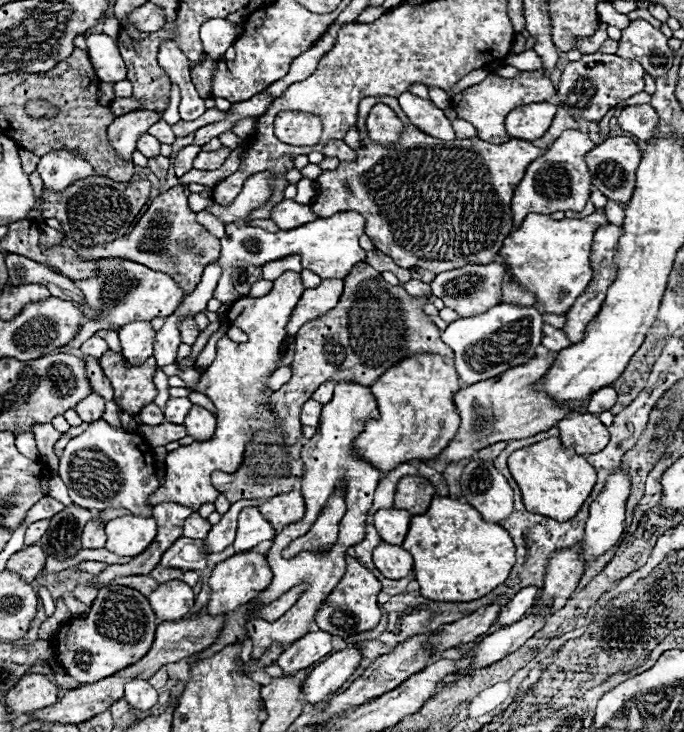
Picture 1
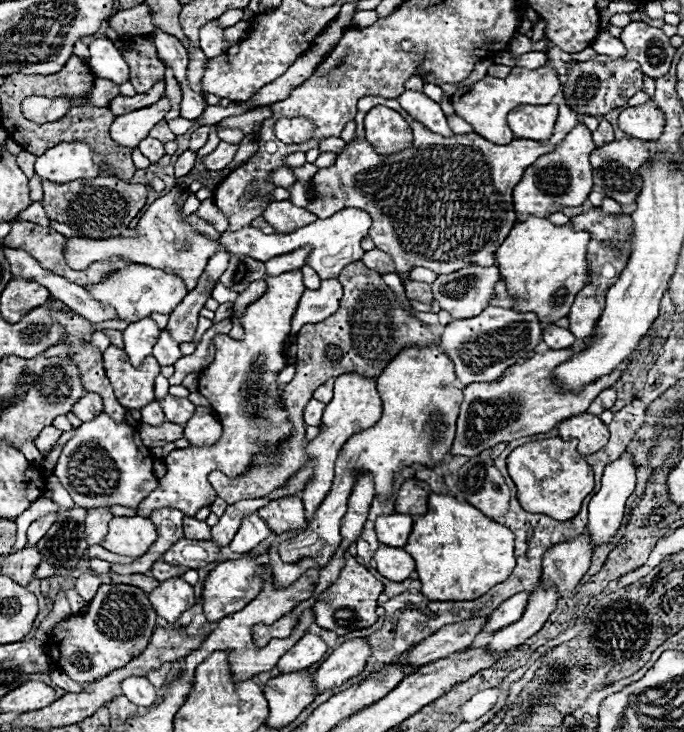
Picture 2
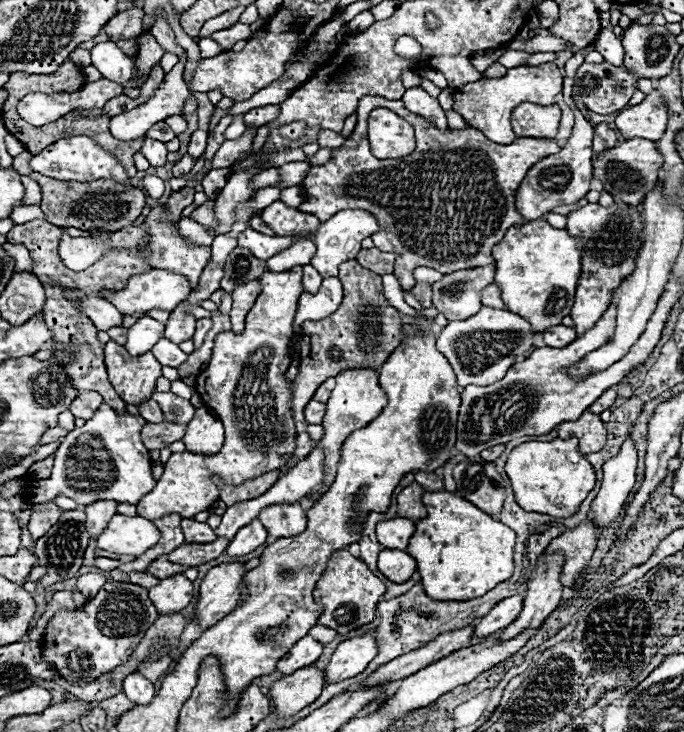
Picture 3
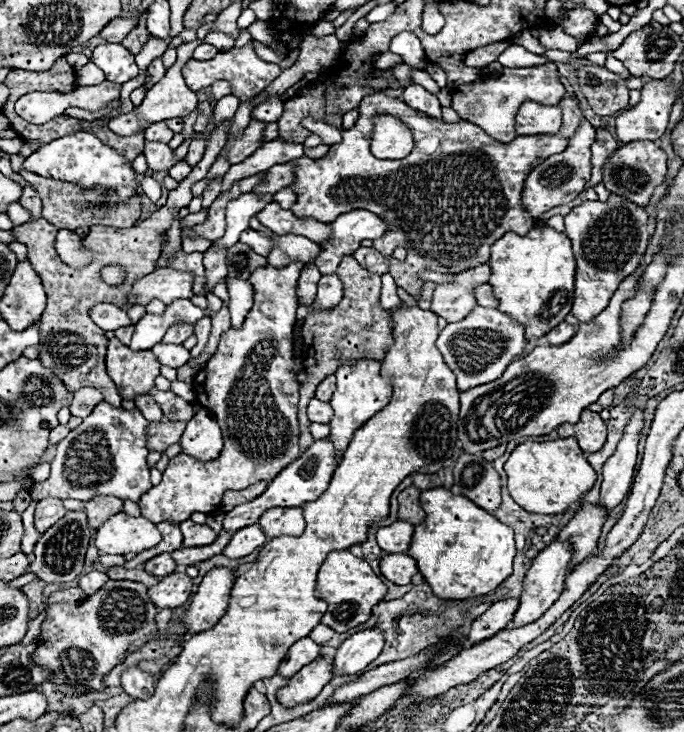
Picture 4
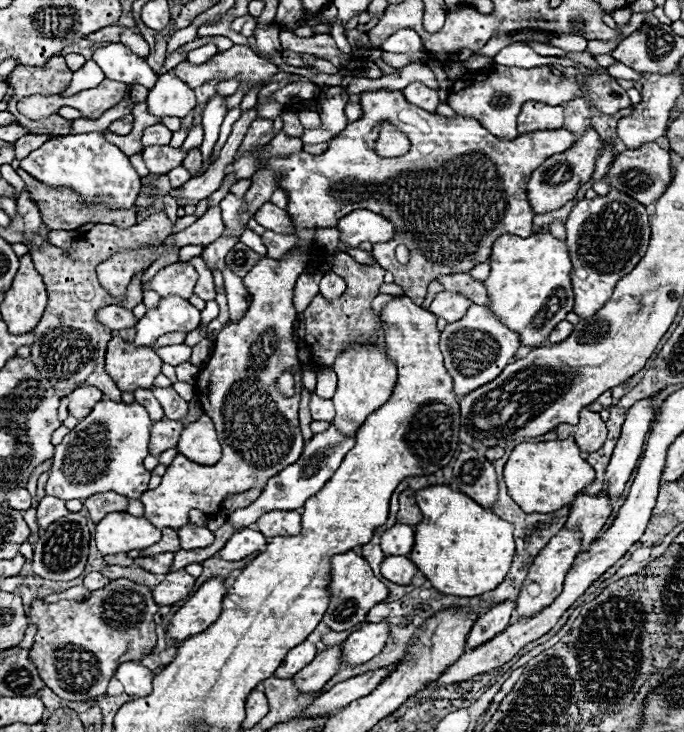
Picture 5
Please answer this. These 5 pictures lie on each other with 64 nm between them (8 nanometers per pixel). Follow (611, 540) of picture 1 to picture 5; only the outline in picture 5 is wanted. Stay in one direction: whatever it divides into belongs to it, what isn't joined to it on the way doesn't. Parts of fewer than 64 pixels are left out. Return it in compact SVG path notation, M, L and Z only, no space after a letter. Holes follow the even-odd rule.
M644 398L636 402L622 424L622 434L618 438L618 444L614 448L612 460L606 468L606 492L612 500L618 500L624 492L626 482L630 480L632 470L636 468L636 462L642 454L642 444L646 440L646 434L650 430L650 424L654 422L656 408L652 406L652 398Z

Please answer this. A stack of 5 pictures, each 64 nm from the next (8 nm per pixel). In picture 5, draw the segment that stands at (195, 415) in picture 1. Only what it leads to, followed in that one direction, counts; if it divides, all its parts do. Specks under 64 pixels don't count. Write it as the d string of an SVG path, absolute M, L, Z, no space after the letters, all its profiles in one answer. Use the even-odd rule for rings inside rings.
M206 414L182 430L182 436L178 442L178 452L202 466L210 466L210 464L218 462L220 442L218 442L214 424Z

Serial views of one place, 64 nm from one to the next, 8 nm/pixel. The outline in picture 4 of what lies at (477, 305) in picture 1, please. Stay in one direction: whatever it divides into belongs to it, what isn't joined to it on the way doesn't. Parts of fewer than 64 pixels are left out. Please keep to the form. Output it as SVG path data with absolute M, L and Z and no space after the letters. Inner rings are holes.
M480 264L472 270L464 270L458 274L456 282L442 284L434 290L432 306L430 310L438 316L446 318L448 322L458 322L466 314L470 314L470 308L476 306L474 300L474 286L486 284L490 278L490 266Z

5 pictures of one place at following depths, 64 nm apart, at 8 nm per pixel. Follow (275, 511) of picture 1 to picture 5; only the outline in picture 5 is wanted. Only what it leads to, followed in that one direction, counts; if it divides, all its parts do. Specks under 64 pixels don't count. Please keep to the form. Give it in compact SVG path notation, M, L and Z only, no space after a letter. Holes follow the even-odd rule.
M274 510L258 518L256 528L266 534L266 538L276 538L276 536L294 536L300 532L300 514L294 510Z

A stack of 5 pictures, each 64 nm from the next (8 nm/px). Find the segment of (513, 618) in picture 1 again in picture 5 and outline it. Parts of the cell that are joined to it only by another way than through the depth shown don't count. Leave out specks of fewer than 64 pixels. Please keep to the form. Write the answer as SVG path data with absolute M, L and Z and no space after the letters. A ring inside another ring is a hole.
M506 600L506 602L496 604L494 608L490 608L486 614L482 614L468 634L466 650L474 650L474 648L482 646L482 642L488 642L490 638L494 638L496 634L506 630L506 626L510 624L512 608L514 608L514 602Z

